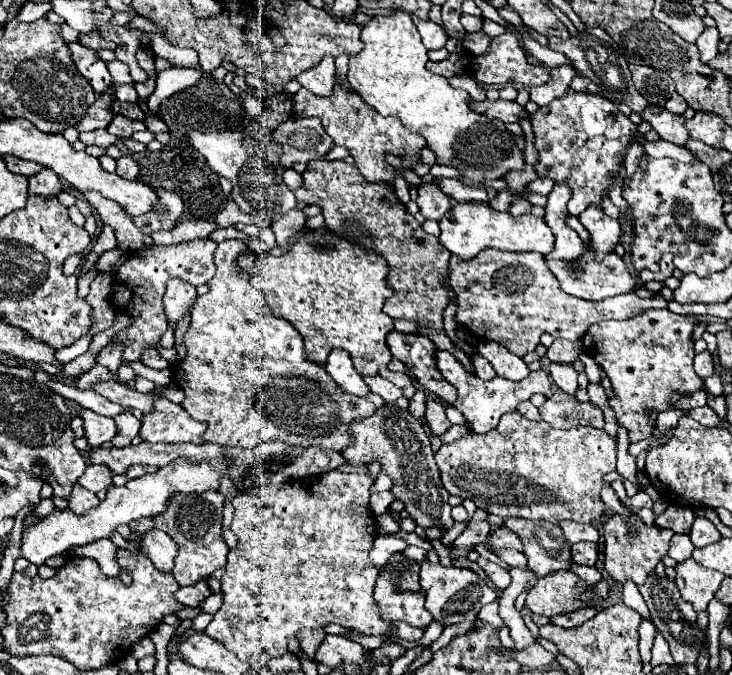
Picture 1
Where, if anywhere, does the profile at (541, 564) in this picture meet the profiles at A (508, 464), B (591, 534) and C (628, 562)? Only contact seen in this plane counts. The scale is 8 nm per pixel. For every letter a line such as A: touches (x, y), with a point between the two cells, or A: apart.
A: touches (532, 520)
B: touches (563, 534)
C: apart

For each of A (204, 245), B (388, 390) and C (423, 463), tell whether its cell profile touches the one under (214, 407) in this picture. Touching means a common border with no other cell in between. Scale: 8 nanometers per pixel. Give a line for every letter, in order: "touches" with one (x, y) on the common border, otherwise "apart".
A: touches (213, 264)
B: touches (379, 395)
C: touches (357, 419)

